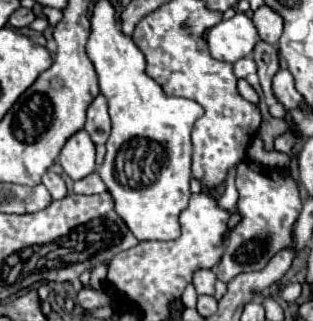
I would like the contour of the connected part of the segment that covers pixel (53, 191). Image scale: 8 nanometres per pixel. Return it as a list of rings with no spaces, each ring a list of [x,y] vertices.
[[[48,171],[44,177],[42,177],[42,183],[48,187],[52,199],[62,199],[66,195],[66,185],[62,181],[62,177],[54,171]]]

